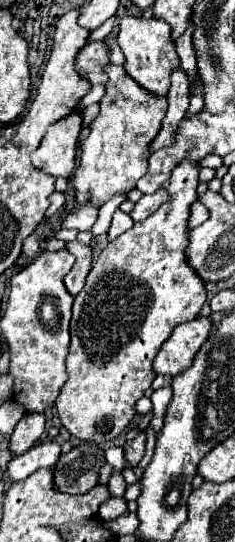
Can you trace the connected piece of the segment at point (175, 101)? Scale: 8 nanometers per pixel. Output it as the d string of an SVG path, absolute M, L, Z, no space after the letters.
M176 67L172 71L172 85L168 93L168 113L162 119L162 129L152 143L152 151L168 147L174 141L176 127L186 115L188 105L190 105L190 79L182 67Z

